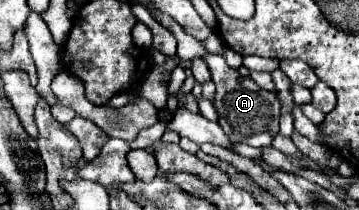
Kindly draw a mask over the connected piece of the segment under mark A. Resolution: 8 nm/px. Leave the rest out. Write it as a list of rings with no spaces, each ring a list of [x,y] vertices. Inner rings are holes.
[[[206,54],[204,60],[210,66],[212,80],[216,84],[216,100],[214,106],[218,110],[218,124],[230,136],[232,144],[250,144],[250,146],[270,146],[274,136],[278,134],[278,118],[280,118],[280,102],[274,92],[262,90],[250,76],[240,76],[238,70],[230,68],[226,60],[218,54]]]

